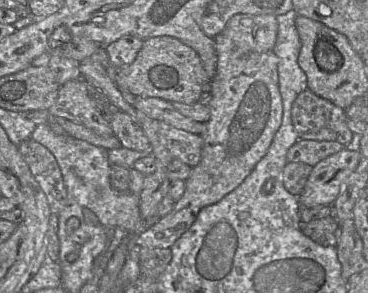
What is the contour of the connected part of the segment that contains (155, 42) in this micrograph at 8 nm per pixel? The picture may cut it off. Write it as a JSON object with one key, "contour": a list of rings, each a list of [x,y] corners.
{"contour":[[[171,36],[144,40],[134,62],[118,69],[117,76],[119,83],[136,97],[154,97],[184,104],[201,101],[209,92],[212,80],[198,54],[190,46]]]}

